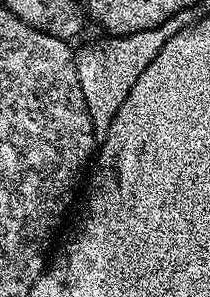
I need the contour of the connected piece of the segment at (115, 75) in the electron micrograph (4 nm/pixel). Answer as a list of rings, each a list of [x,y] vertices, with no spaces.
[[[159,28],[103,36],[100,42],[78,51],[75,59],[77,76],[81,80],[81,92],[85,96],[85,104],[89,108],[96,135],[107,133],[109,124],[113,124],[113,116],[117,116],[117,108],[121,108],[125,96],[129,96],[129,88],[133,88],[137,76],[141,76],[141,72],[149,68],[149,60],[153,60],[153,56],[161,52],[164,37],[164,31]]]

